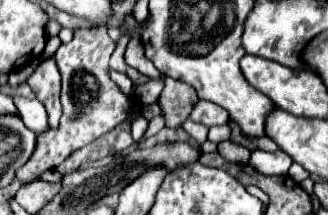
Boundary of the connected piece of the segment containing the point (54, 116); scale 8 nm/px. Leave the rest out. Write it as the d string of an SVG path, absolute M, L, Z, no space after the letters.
M55 59L41 61L37 69L31 73L27 79L29 87L33 89L35 97L45 105L47 117L49 117L49 127L57 129L59 127L59 117L61 117L61 73L57 69Z

